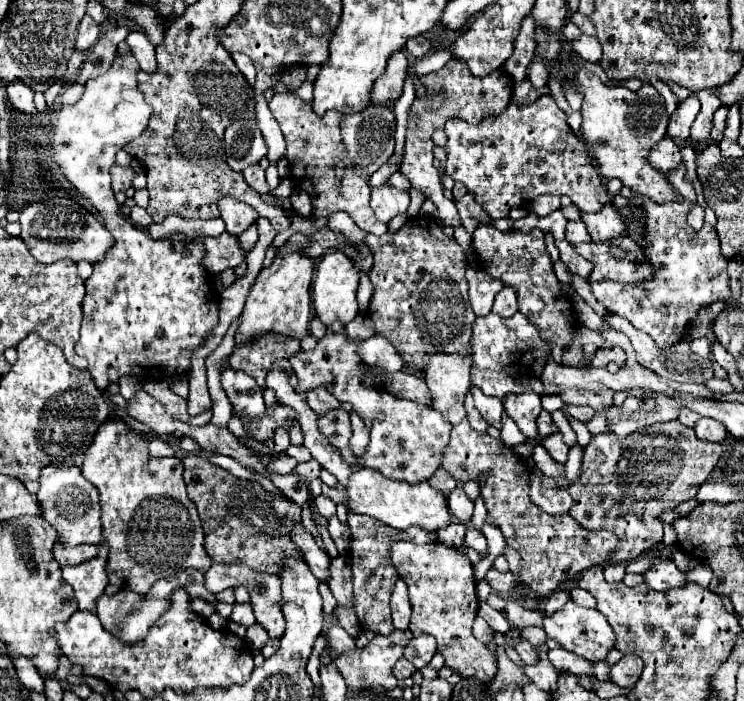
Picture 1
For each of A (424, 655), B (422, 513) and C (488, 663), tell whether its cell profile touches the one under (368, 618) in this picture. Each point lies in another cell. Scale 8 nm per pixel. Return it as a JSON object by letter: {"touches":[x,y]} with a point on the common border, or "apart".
{"A":"apart","B":{"touches":[391,527]},"C":{"touches":[408,541]}}

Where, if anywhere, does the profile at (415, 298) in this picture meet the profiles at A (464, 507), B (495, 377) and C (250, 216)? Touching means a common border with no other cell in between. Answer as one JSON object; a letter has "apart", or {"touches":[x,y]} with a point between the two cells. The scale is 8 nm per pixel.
{"A":"apart","B":{"touches":[471,333]},"C":"apart"}

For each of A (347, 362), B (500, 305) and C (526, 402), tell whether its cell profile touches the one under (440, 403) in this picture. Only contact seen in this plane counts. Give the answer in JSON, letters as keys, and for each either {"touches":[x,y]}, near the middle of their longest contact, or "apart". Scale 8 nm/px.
{"A":{"touches":[441,414]},"B":"apart","C":"apart"}

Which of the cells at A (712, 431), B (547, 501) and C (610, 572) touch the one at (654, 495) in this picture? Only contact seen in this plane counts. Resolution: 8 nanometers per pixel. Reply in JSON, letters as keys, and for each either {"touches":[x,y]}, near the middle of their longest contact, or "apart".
{"A":{"touches":[705,439]},"B":{"touches":[571,498]},"C":{"touches":[618,562]}}

